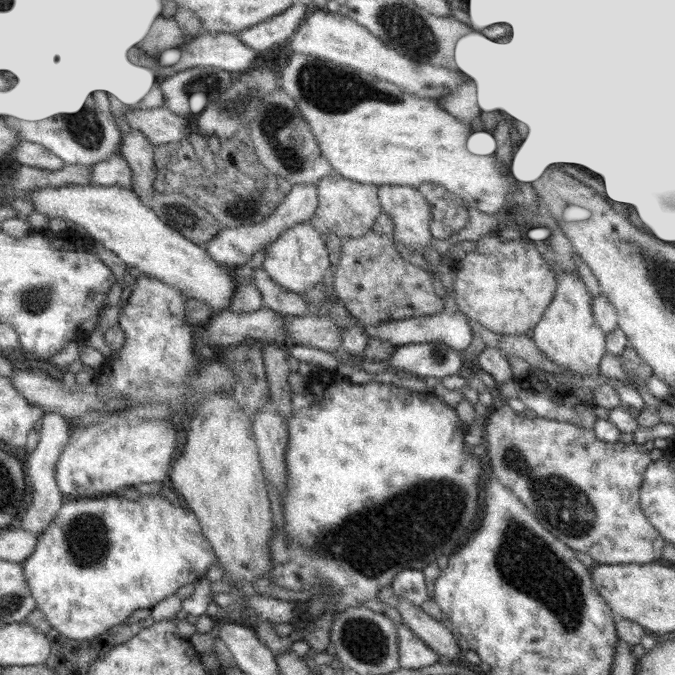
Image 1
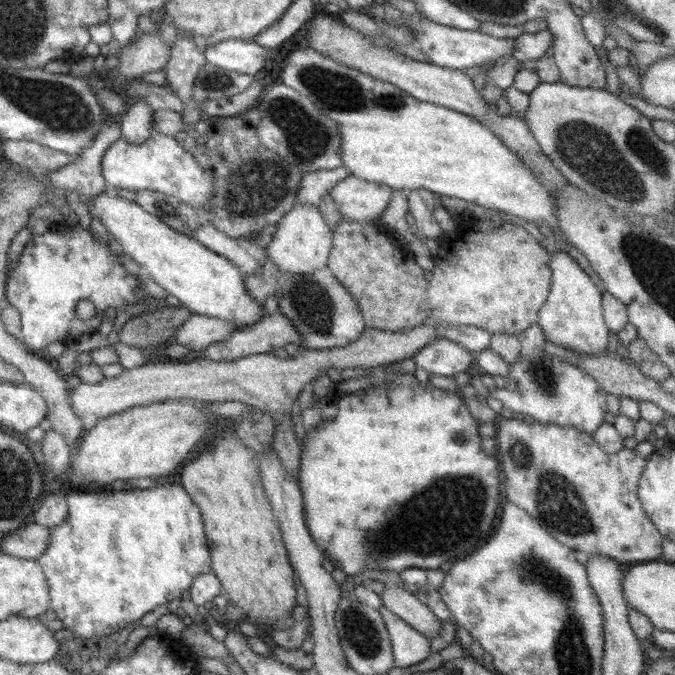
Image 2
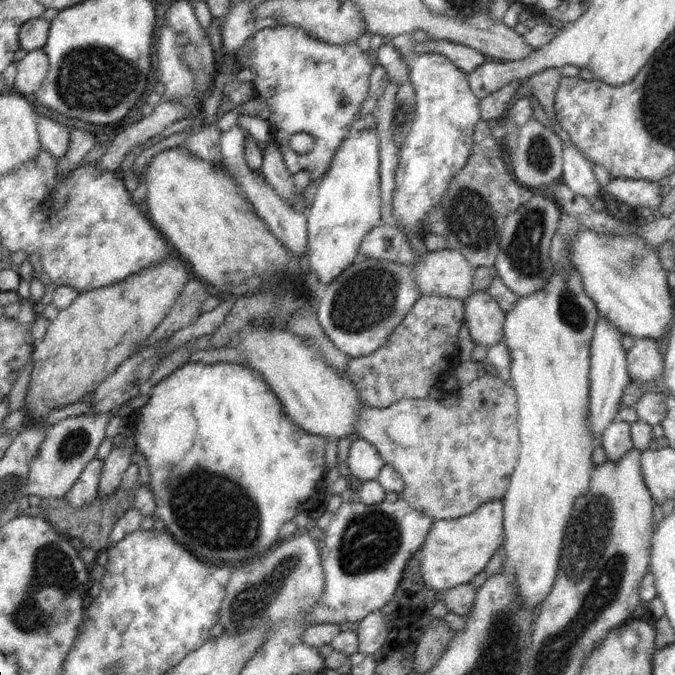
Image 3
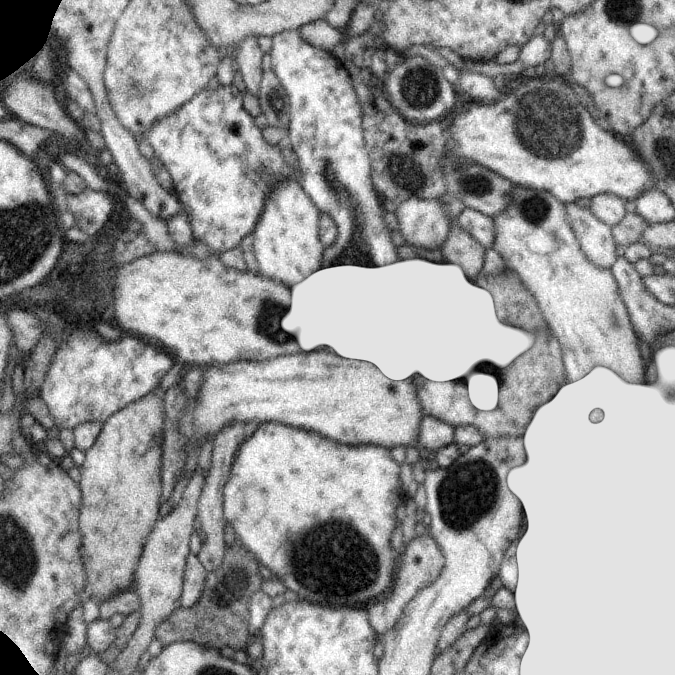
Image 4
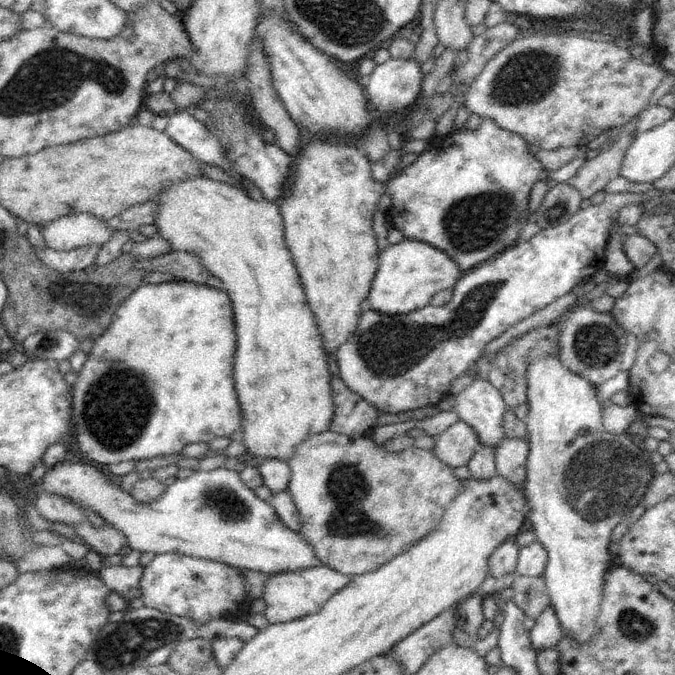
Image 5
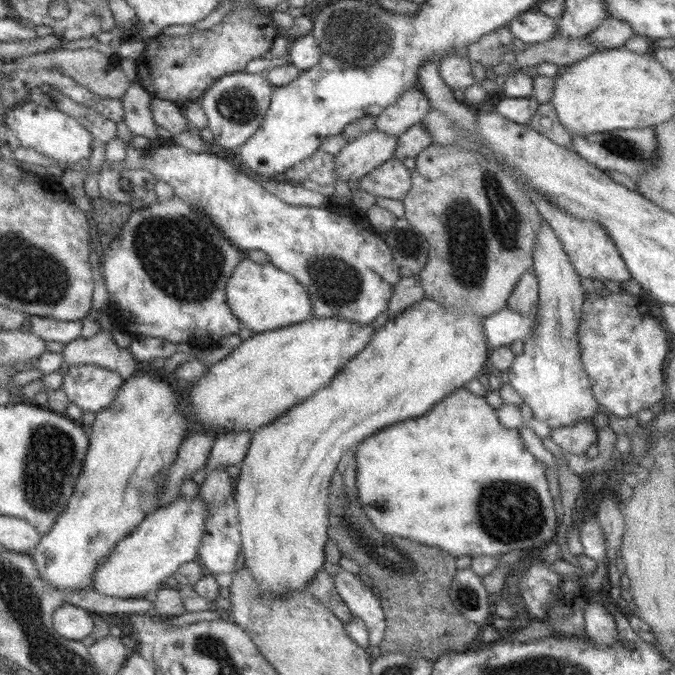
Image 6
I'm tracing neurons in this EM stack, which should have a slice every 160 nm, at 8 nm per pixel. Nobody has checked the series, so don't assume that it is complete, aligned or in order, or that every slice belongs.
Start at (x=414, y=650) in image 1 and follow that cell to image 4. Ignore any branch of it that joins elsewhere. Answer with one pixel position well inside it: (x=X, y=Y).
(x=194, y=576)

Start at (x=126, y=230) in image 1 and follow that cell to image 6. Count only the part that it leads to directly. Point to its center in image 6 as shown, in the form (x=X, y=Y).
(x=264, y=299)

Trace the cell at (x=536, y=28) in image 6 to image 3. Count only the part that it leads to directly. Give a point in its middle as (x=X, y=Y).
(x=674, y=377)

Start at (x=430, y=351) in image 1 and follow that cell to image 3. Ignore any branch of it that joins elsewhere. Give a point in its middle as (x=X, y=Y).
(x=364, y=462)

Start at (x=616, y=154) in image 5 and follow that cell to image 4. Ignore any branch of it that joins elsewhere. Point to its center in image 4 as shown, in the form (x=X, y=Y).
(x=248, y=54)

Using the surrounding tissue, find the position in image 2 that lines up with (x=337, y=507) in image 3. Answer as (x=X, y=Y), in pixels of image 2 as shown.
(x=497, y=394)

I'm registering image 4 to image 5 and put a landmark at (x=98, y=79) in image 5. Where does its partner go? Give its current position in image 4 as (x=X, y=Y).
(x=24, y=497)

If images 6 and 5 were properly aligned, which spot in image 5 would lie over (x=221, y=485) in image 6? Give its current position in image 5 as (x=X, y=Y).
(x=251, y=171)

